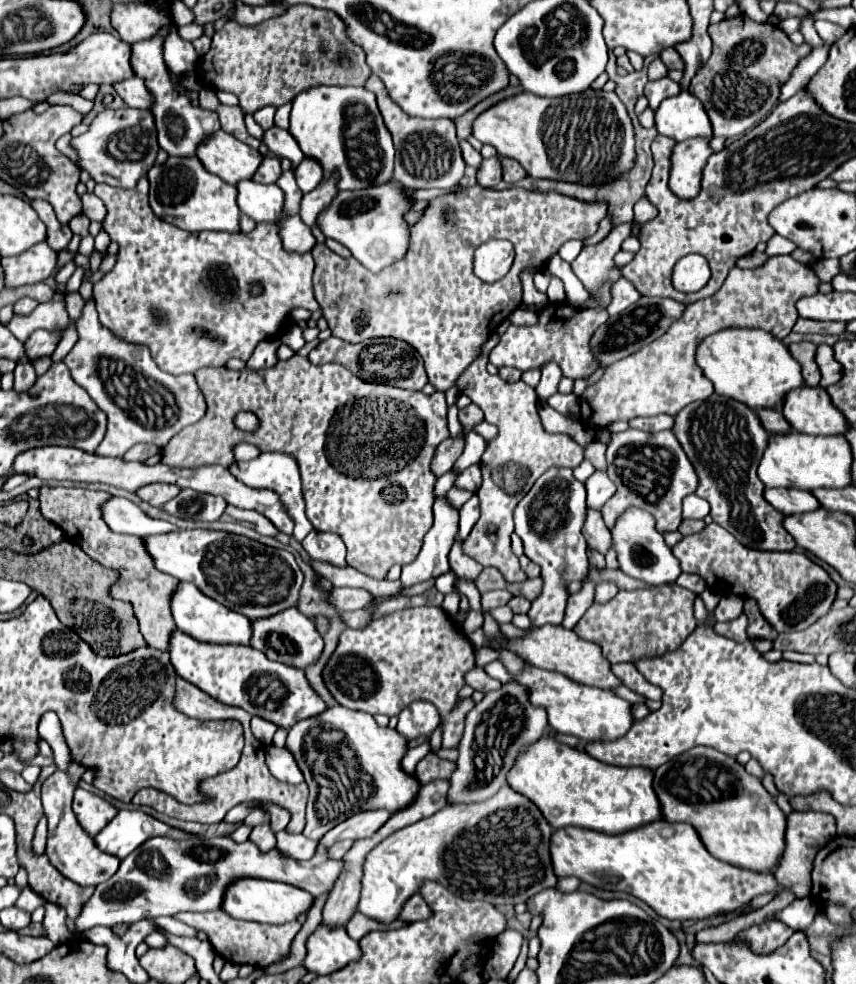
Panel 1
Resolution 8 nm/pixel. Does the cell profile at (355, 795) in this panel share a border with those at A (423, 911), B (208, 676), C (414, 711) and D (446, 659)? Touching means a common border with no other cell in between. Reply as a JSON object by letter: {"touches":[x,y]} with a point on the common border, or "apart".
{"A":"apart","B":{"touches":[307,718]},"C":{"touches":[401,734]},"D":{"touches":[356,710]}}

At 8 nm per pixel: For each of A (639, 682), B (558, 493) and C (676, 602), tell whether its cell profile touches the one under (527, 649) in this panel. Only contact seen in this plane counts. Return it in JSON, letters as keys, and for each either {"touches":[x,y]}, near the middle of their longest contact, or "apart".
{"A":{"touches":[616,675]},"B":{"touches":[545,624]},"C":{"touches":[595,643]}}

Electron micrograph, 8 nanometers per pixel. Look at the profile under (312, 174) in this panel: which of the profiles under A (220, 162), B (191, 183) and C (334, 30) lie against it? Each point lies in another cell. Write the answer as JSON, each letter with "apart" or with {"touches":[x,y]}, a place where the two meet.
{"A":"apart","B":"apart","C":"apart"}

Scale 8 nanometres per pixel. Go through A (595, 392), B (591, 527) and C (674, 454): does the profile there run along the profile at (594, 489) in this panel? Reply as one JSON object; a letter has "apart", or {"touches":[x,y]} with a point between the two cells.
{"A":"apart","B":{"touches":[593,508]},"C":{"touches":[615,489]}}

